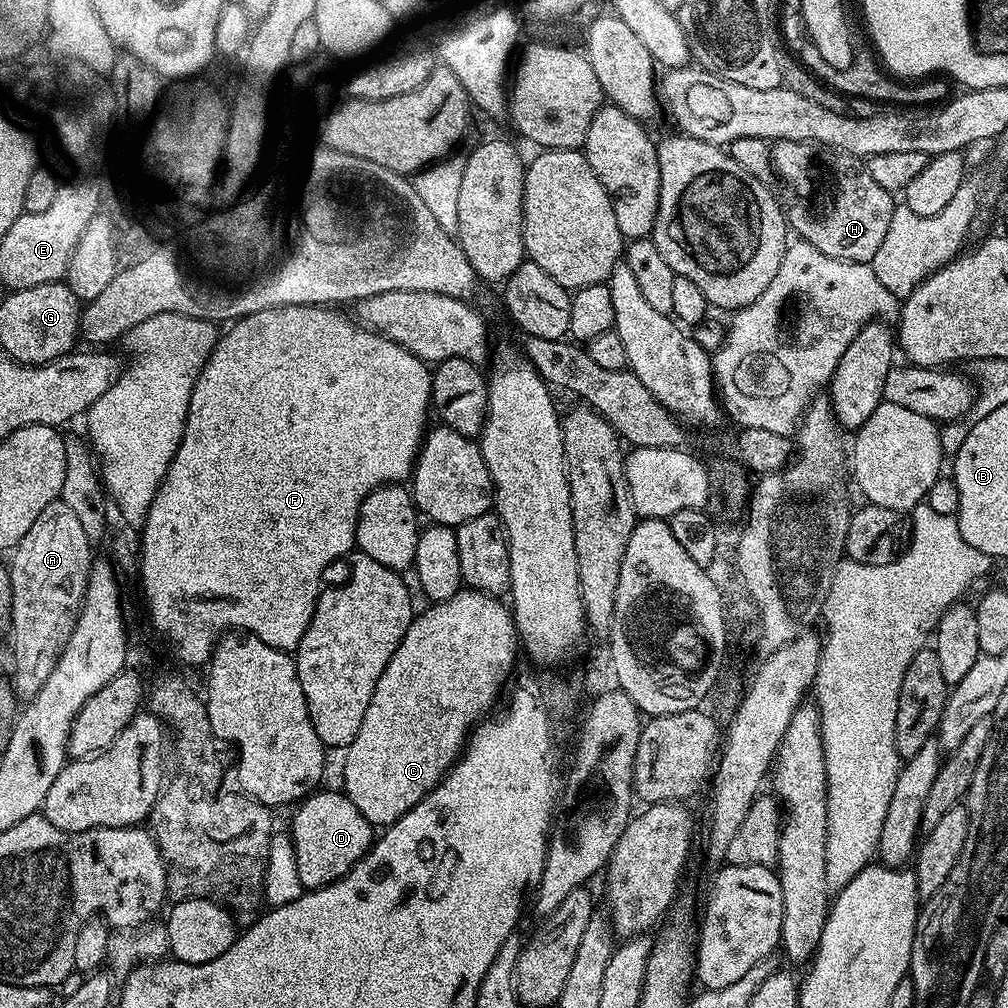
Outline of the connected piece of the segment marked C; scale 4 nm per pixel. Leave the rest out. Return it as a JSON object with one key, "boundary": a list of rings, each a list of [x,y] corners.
{"boundary":[[[464,586],[448,600],[435,601],[428,607],[432,608],[426,609],[421,616],[419,613],[413,619],[398,646],[398,650],[394,650],[394,658],[390,658],[386,670],[382,670],[382,678],[378,678],[374,698],[370,698],[370,706],[366,706],[366,718],[362,718],[362,727],[358,729],[354,742],[350,742],[346,749],[348,757],[344,760],[342,790],[348,795],[350,802],[354,802],[354,806],[358,806],[358,810],[362,810],[362,818],[366,818],[374,826],[387,826],[398,822],[398,818],[402,818],[402,814],[406,814],[414,806],[418,806],[418,802],[422,802],[422,798],[429,796],[440,785],[445,774],[460,759],[460,754],[470,739],[470,733],[481,720],[485,719],[497,707],[496,699],[499,698],[500,691],[503,690],[504,683],[507,682],[508,675],[511,674],[512,667],[516,664],[516,648],[518,650],[516,621],[512,619],[509,605],[503,599],[494,597],[488,592],[479,592]]]}

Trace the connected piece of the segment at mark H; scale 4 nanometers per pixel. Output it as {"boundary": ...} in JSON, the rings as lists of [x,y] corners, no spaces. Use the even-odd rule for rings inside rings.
{"boundary":[[[778,140],[771,145],[770,155],[772,157],[772,167],[777,177],[788,183],[788,188],[792,191],[792,201],[786,204],[786,219],[788,227],[799,239],[810,242],[810,246],[818,246],[818,250],[822,250],[822,254],[830,254],[830,258],[842,258],[846,262],[858,262],[859,264],[871,264],[874,254],[878,251],[885,241],[887,230],[890,229],[890,218],[894,214],[897,201],[894,199],[893,193],[882,190],[882,186],[878,186],[878,182],[874,182],[874,178],[870,178],[865,161],[859,156],[850,156],[847,154],[837,154],[835,151],[826,150],[823,144],[813,144],[807,140]],[[832,188],[832,200],[828,200],[824,204],[824,192],[830,191]]]}

